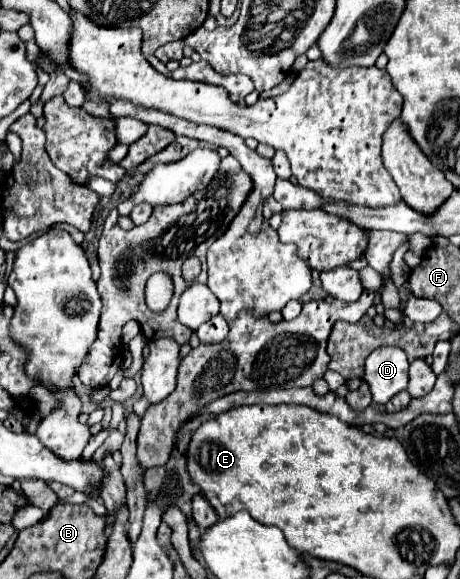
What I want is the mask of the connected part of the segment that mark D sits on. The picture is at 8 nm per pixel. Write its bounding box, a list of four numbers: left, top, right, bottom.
[364,346,408,404]

